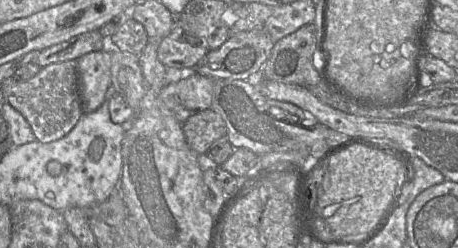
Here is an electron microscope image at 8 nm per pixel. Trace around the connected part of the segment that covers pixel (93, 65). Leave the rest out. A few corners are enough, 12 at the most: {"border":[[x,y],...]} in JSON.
{"border":[[111,47],[76,60],[82,112],[111,85]]}

